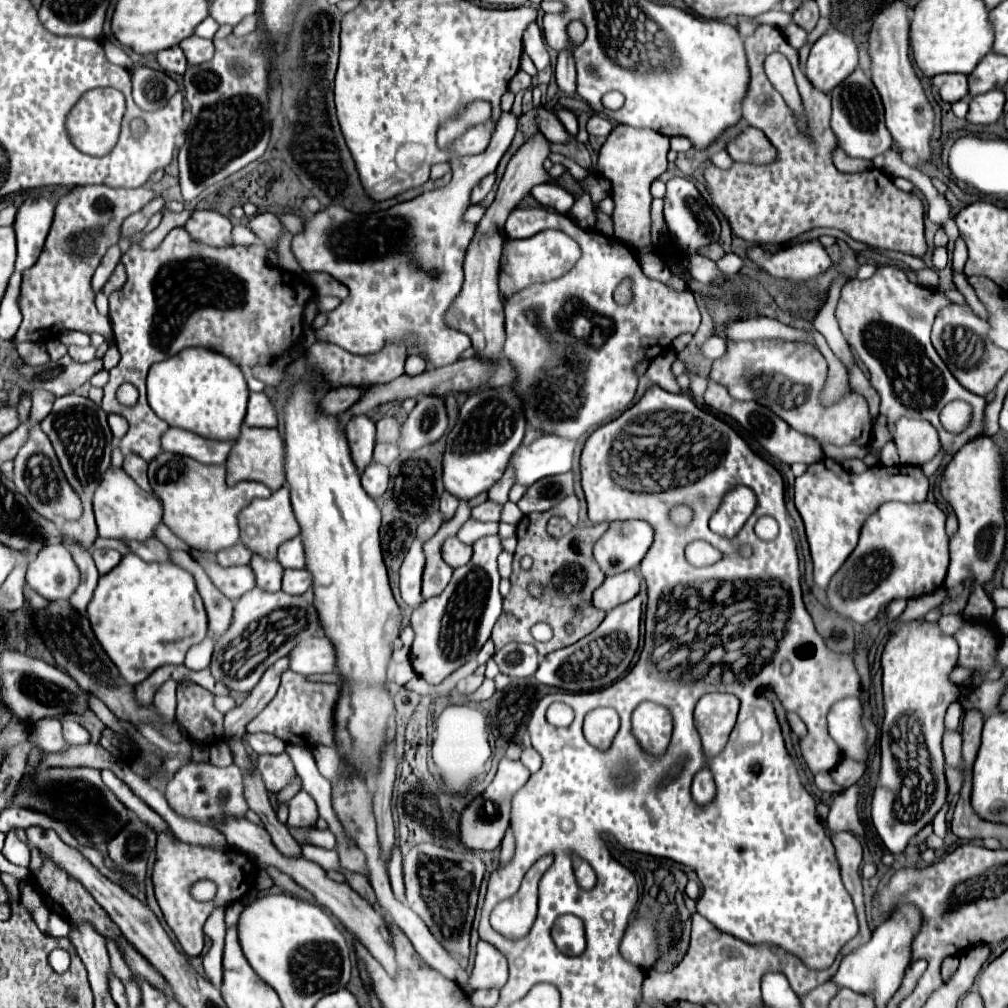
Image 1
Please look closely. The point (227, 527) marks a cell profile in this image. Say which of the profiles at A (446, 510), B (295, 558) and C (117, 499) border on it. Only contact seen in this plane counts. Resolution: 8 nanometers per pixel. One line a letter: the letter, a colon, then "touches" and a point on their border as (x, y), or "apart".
A: apart
B: apart
C: touches (161, 503)

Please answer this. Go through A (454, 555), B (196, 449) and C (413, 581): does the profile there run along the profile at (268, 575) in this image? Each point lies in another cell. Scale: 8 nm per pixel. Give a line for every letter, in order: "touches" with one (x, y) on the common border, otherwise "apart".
A: apart
B: apart
C: apart

